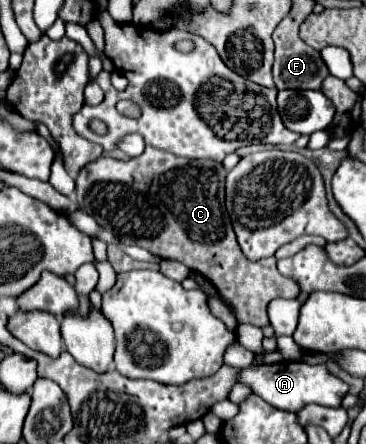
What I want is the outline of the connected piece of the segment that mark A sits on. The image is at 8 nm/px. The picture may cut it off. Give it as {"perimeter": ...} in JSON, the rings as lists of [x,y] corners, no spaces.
{"perimeter":[[[279,362],[279,364],[259,364],[249,366],[241,372],[239,382],[251,386],[253,394],[261,396],[265,402],[269,402],[275,408],[287,410],[287,412],[299,412],[307,404],[319,404],[319,406],[333,406],[337,408],[341,404],[341,398],[347,394],[349,386],[333,376],[325,364],[307,364],[307,362]]]}

